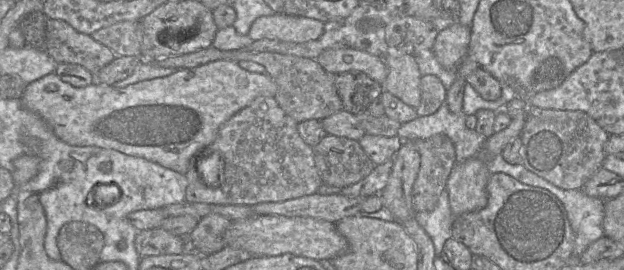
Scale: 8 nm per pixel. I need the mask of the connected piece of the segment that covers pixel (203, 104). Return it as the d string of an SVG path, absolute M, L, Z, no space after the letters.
M216 60L126 87L97 82L85 87L74 87L51 73L27 84L20 100L25 108L39 115L60 140L70 145L114 149L185 175L196 159L213 144L225 122L256 98L274 97L276 93L277 85L268 74L244 70L231 60Z

